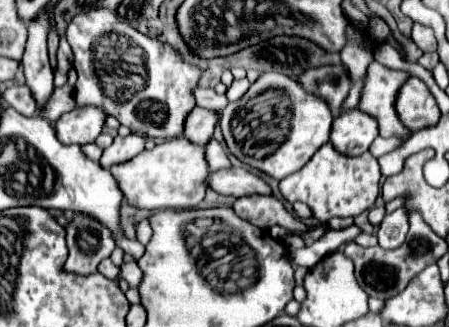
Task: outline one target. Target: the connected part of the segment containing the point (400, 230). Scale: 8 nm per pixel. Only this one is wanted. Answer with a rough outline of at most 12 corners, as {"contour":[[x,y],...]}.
{"contour":[[400,207],[386,215],[378,229],[378,243],[396,249],[408,233],[408,215]]}

